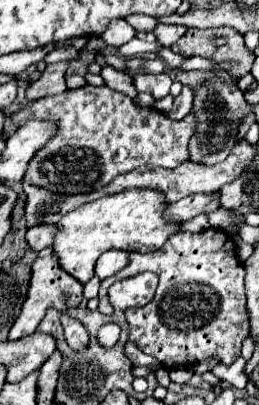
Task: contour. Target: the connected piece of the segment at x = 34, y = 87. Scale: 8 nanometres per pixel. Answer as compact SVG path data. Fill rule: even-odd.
M68 62L48 64L46 70L44 70L44 74L36 82L28 84L28 88L26 88L26 100L38 100L42 96L66 92L66 84L64 84L66 68L68 68Z

